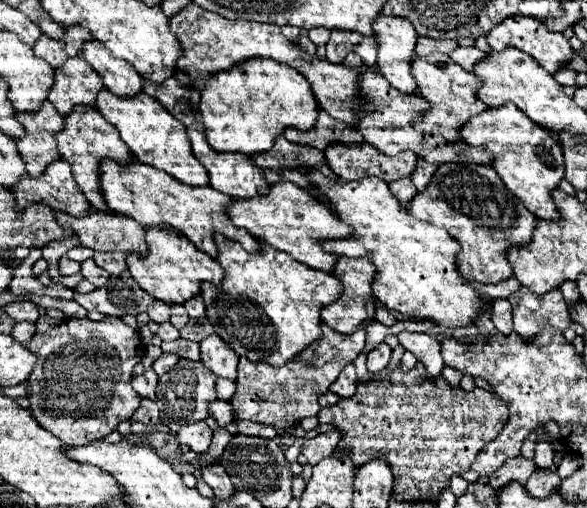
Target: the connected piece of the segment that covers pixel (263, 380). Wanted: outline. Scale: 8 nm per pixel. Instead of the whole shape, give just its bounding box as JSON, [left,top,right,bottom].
[230,324,366,430]

